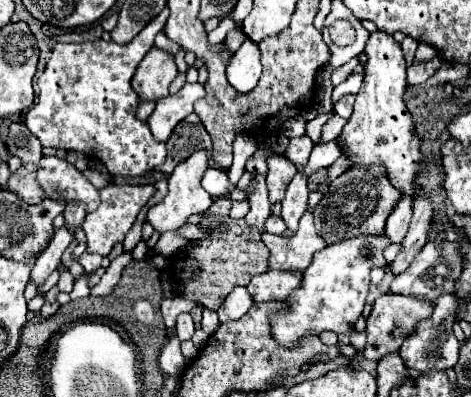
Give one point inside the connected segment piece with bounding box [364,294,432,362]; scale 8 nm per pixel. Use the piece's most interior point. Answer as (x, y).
(392, 317)

